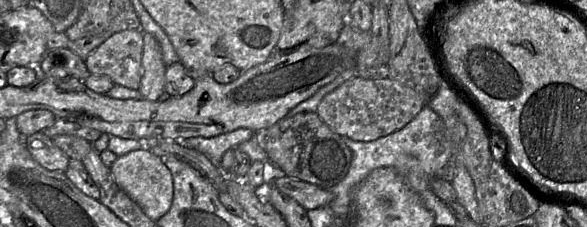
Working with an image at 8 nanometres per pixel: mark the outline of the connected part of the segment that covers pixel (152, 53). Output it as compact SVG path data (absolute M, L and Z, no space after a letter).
M143 33L142 76L138 88L143 99L157 101L165 91L165 72L160 45L150 33Z

